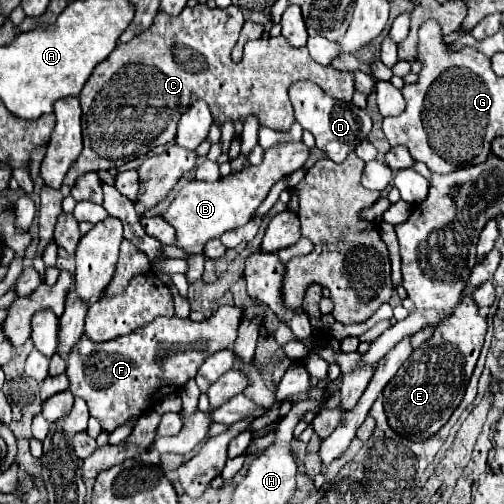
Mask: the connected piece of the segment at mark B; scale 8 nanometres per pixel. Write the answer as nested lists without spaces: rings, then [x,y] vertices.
[[[284,144],[276,146],[264,152],[264,160],[260,166],[248,166],[240,172],[234,172],[230,176],[224,176],[216,182],[188,182],[170,208],[166,210],[164,218],[176,228],[176,248],[186,250],[188,254],[200,254],[204,244],[212,238],[220,238],[224,232],[236,230],[252,220],[258,206],[266,200],[270,188],[284,176],[292,174],[294,170],[302,168],[308,160],[310,150],[302,144]]]

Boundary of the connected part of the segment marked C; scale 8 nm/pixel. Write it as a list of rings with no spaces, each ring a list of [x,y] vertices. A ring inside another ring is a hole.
[[[198,4],[184,8],[178,18],[166,18],[166,14],[158,12],[146,32],[126,44],[118,42],[114,52],[94,68],[78,96],[82,106],[84,150],[58,190],[44,186],[40,192],[40,240],[36,250],[40,256],[54,240],[56,218],[62,212],[62,200],[70,194],[74,180],[86,172],[118,168],[134,158],[146,156],[156,146],[172,142],[180,116],[196,100],[208,102],[212,118],[220,128],[226,120],[246,122],[246,118],[254,114],[260,126],[272,130],[290,130],[294,124],[288,86],[298,80],[316,82],[336,100],[352,100],[354,74],[316,64],[308,48],[294,50],[282,36],[248,41],[242,60],[234,64],[230,52],[236,46],[242,24],[244,16],[236,6],[208,8],[206,4]]]

